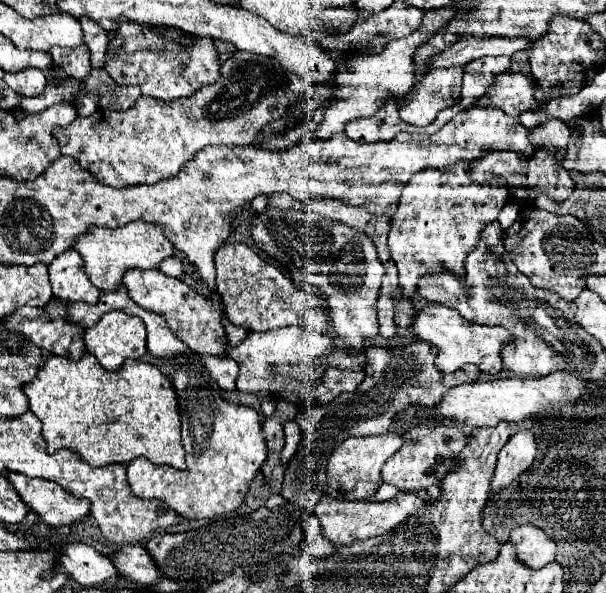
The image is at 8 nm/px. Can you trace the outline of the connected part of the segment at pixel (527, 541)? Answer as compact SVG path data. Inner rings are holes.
M525 524L519 528L513 528L509 534L509 540L517 544L517 556L531 568L543 568L545 564L553 562L557 556L557 544L555 538L551 538L543 528Z

